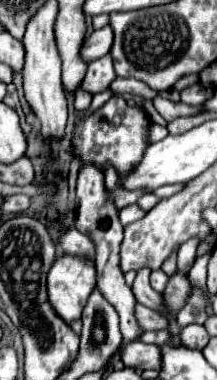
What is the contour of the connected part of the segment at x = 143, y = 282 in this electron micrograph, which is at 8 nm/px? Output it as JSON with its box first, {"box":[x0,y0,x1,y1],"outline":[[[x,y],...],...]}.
{"box":[132,268,164,310],"outline":[[[142,268],[136,272],[136,280],[132,284],[132,292],[134,292],[134,298],[152,308],[152,310],[164,310],[164,302],[162,302],[162,294],[158,294],[156,290],[152,290],[150,286],[150,270]]]}

